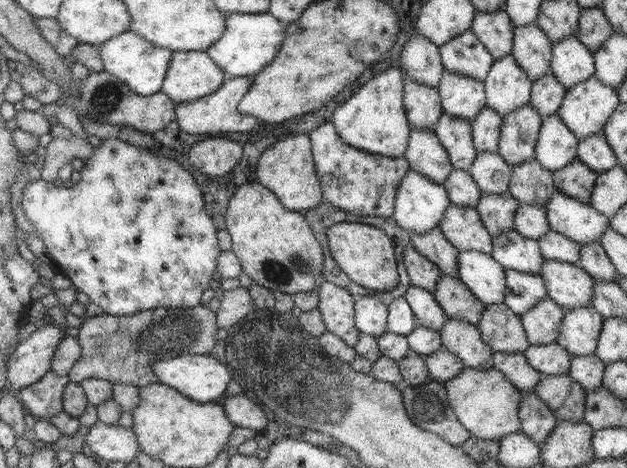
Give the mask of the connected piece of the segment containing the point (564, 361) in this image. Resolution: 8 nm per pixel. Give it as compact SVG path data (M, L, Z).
M556 342L530 344L523 353L528 363L543 375L564 375L570 371L573 355Z

